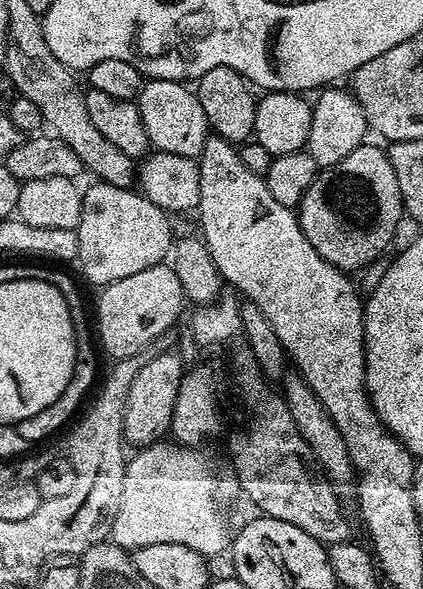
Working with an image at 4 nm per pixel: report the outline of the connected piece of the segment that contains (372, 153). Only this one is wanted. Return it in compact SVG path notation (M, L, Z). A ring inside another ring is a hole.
M364 141L337 165L322 168L305 197L301 197L297 214L309 245L325 261L348 273L369 266L390 245L399 222L405 219L397 173L393 173L386 150Z

